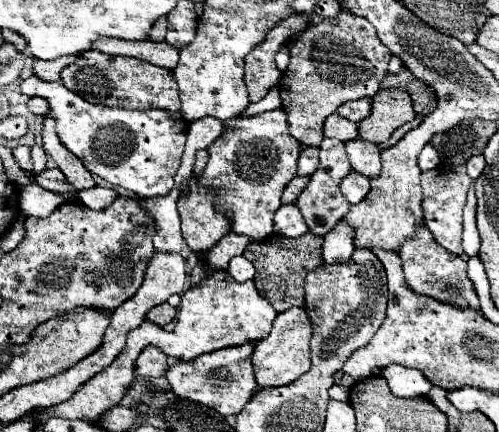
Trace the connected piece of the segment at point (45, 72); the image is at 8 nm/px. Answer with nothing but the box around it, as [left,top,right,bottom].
[34,57,76,81]

